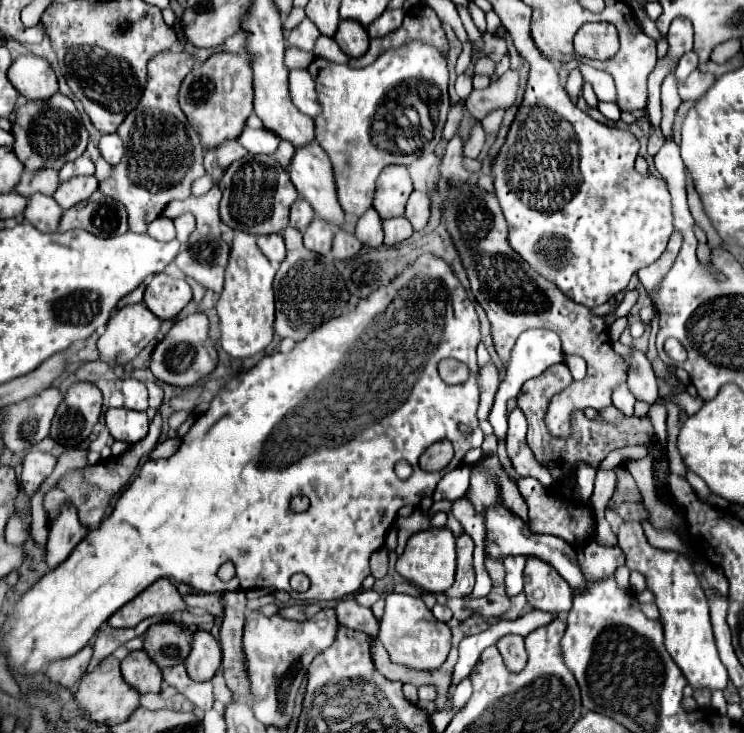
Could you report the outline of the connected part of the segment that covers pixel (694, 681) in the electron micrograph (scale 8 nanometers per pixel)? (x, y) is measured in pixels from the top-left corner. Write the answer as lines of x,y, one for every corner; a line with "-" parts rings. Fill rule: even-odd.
637,521
621,523
619,527
619,547
625,553
625,565
631,571
639,571
647,579
647,587
655,595
655,605
661,611
661,623
665,629
665,647
673,661
679,665
683,671
687,683
695,691
723,691
727,687
727,669
719,659
713,631
711,631
711,621
709,621
709,605
707,597
701,589
699,579
695,579
693,573
693,563
687,555
677,553
677,551
659,551
653,549
645,535
643,529

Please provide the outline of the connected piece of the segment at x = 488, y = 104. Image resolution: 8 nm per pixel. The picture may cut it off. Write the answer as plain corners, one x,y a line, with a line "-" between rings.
509,69
495,81
495,85
489,85
483,91
473,91
465,99
465,107
475,119
483,119
495,109
509,109
516,101
518,89
519,73
515,69

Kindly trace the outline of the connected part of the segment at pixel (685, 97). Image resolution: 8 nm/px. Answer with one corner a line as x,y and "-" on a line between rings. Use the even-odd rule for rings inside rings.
695,69
693,73
689,73
689,77
683,83
677,83
681,101
697,101
713,85
713,81
715,81
713,75

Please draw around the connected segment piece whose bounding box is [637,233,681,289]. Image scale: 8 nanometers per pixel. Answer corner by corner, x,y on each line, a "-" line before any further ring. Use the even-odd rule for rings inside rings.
673,233
671,235
671,247
665,249
665,253
655,263
639,269
637,275
639,275
639,281
643,283
645,289
653,289
661,281
661,277
671,269
673,261
677,259
679,249
681,249
681,235
679,233

